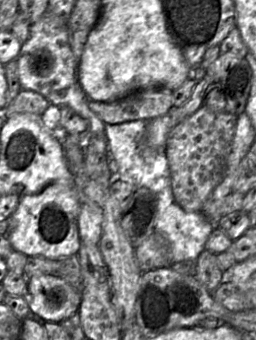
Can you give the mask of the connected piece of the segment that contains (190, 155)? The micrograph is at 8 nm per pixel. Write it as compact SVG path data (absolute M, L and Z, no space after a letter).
M202 105L195 113L176 125L169 133L165 154L168 162L172 193L175 202L186 212L201 212L204 203L214 188L223 180L227 159L232 150L236 131L237 115L235 113L214 111Z

